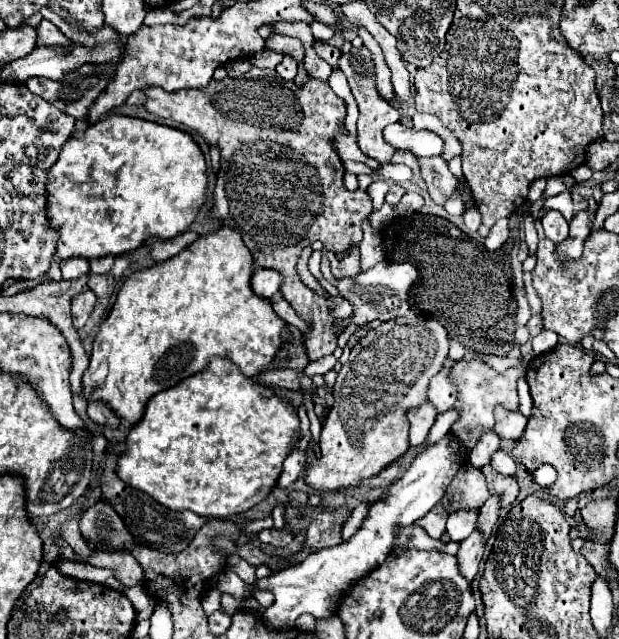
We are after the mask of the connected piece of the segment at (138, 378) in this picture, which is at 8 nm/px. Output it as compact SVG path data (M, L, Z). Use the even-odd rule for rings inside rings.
M221 227L209 237L199 237L187 251L175 255L175 259L133 273L117 293L117 301L93 341L91 363L83 373L83 399L107 403L119 419L137 425L145 413L147 401L155 393L203 371L211 357L227 357L247 377L257 377L281 349L285 321L273 311L271 301L257 299L251 291L249 281L253 271L255 265L251 263L251 253L241 243L239 233Z

